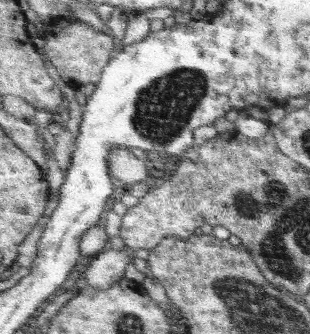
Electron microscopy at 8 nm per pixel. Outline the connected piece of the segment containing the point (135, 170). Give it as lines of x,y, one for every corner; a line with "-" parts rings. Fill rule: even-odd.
116,147
109,156
109,168
122,191
144,182
148,176
159,174
158,171
148,170
148,166
130,151
130,147

